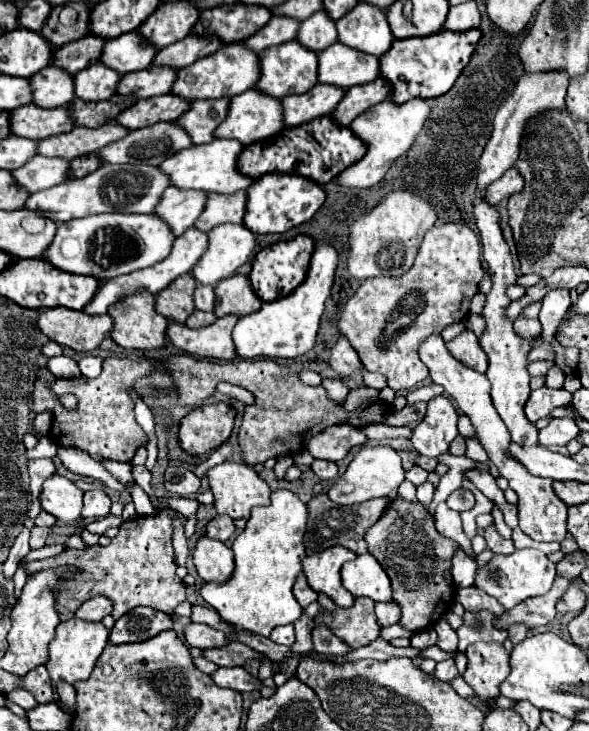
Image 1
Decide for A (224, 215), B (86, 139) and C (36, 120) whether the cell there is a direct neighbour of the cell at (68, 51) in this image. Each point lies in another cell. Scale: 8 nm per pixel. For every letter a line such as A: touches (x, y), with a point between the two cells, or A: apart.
A: apart
B: apart
C: apart

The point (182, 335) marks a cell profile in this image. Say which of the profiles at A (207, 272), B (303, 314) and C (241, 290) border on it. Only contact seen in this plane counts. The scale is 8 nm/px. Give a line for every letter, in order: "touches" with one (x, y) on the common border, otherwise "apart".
A: apart
B: touches (232, 338)
C: touches (227, 315)

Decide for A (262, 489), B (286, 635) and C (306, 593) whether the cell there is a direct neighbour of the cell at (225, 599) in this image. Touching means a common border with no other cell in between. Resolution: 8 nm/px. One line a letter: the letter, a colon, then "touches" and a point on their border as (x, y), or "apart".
A: touches (260, 506)
B: touches (279, 625)
C: touches (292, 591)

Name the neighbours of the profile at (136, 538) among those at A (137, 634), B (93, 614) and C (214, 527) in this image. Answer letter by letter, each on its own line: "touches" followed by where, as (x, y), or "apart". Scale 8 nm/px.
A: touches (145, 606)
B: touches (92, 597)
C: apart

